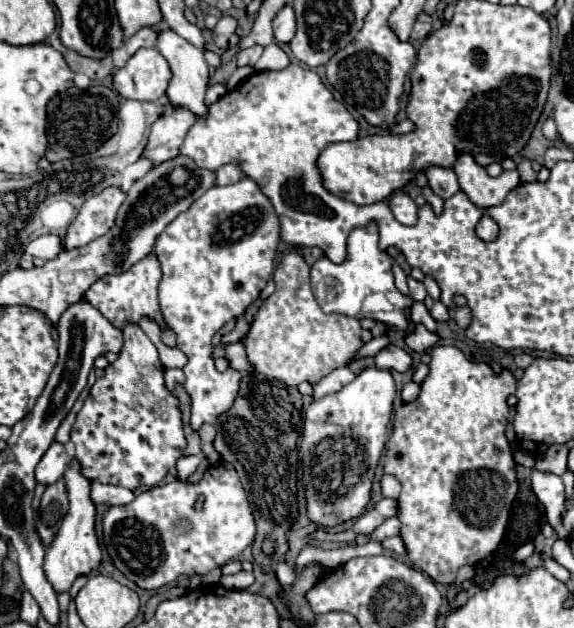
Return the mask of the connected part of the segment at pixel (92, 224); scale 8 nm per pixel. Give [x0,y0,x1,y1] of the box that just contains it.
[63,187,125,249]

